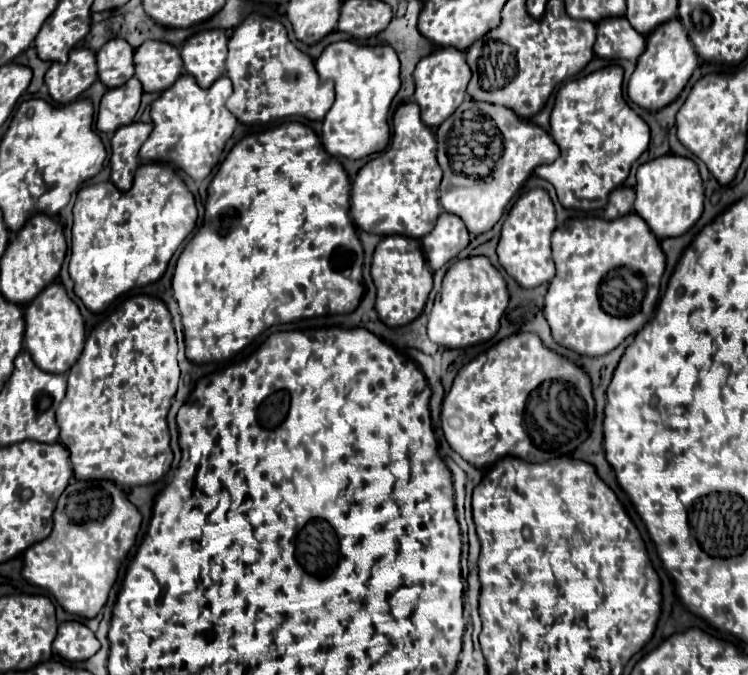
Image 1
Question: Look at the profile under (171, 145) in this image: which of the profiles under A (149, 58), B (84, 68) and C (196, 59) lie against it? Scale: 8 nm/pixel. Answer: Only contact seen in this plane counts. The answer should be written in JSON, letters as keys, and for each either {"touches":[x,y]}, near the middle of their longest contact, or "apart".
{"A":{"touches":[174,82]},"B":"apart","C":{"touches":[198,83]}}

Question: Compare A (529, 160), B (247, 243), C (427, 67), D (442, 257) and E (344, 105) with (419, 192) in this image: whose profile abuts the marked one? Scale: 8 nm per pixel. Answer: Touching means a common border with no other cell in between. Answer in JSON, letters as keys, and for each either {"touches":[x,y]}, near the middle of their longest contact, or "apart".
{"A":{"touches":[440,184]},"B":{"touches":[349,208]},"C":{"touches":[420,116]},"D":{"touches":[433,225]},"E":{"touches":[387,141]}}

